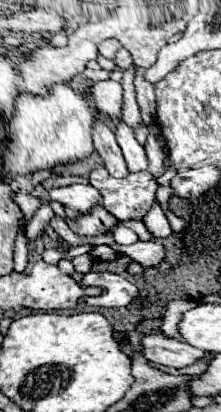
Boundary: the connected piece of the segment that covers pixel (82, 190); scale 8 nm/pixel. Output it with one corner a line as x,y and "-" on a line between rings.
71,184
71,186
63,186
63,188
53,188
49,190
51,200
69,206
73,210
77,210
79,214
89,212
93,206
97,206
101,202
101,194
97,188
93,188
91,184

